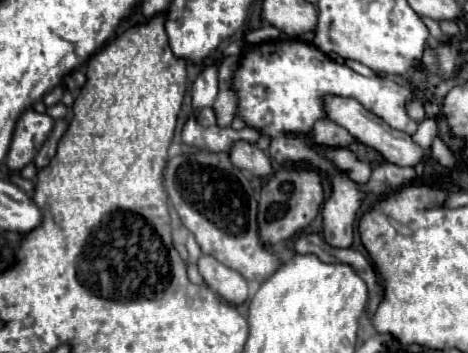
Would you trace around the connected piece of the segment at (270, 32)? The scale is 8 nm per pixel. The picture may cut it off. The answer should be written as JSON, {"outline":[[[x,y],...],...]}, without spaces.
{"outline":[[[261,26],[257,30],[251,30],[245,34],[245,40],[249,44],[259,44],[259,42],[265,42],[265,40],[273,40],[277,38],[281,32],[275,28],[275,26]]]}

